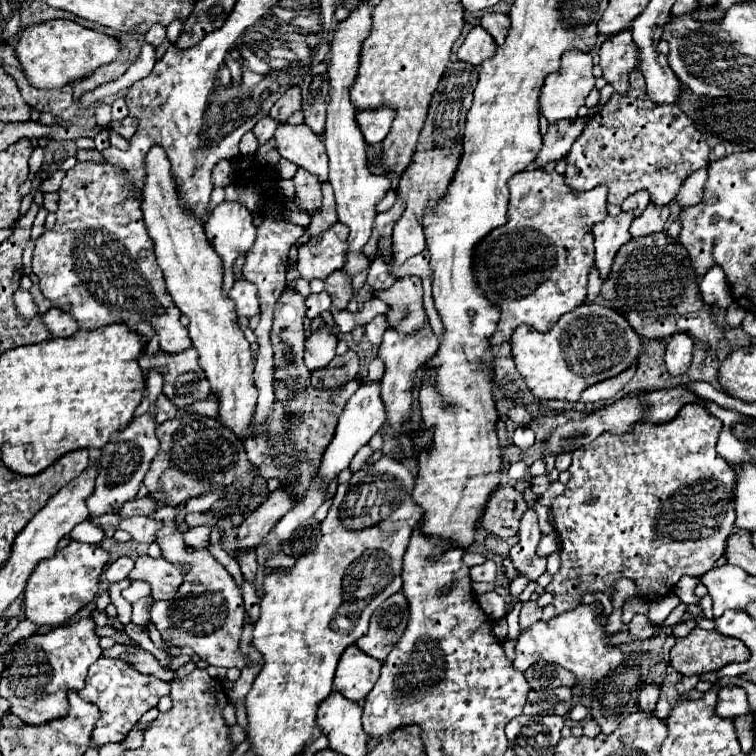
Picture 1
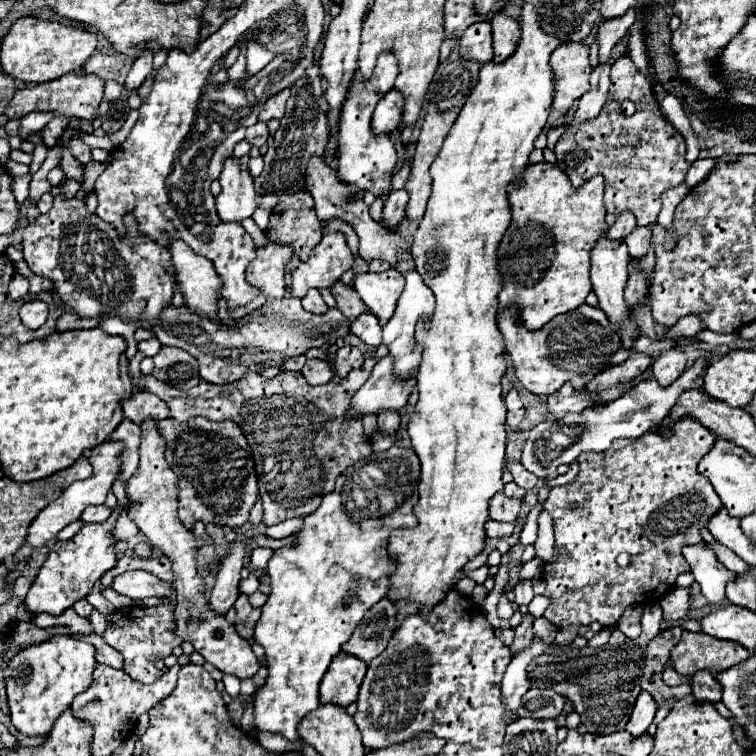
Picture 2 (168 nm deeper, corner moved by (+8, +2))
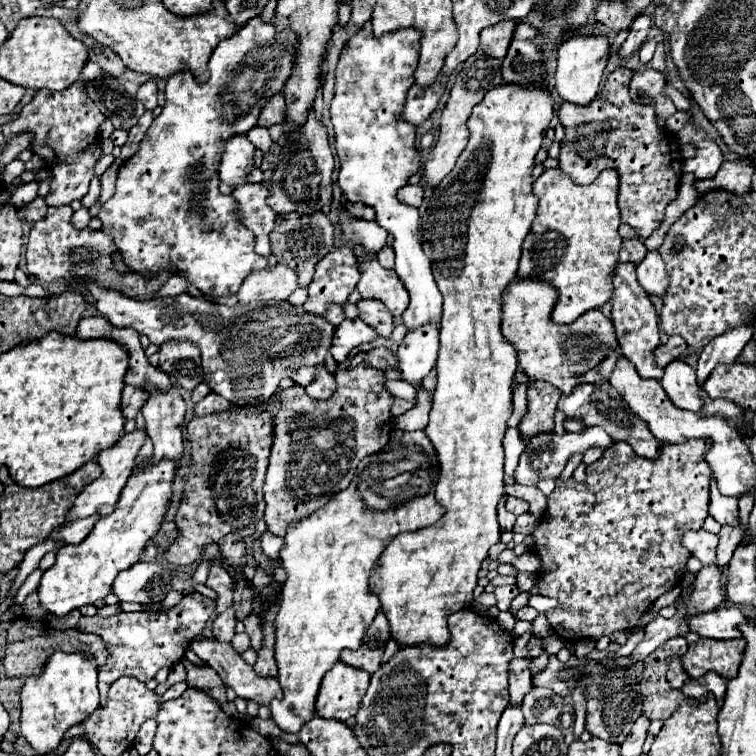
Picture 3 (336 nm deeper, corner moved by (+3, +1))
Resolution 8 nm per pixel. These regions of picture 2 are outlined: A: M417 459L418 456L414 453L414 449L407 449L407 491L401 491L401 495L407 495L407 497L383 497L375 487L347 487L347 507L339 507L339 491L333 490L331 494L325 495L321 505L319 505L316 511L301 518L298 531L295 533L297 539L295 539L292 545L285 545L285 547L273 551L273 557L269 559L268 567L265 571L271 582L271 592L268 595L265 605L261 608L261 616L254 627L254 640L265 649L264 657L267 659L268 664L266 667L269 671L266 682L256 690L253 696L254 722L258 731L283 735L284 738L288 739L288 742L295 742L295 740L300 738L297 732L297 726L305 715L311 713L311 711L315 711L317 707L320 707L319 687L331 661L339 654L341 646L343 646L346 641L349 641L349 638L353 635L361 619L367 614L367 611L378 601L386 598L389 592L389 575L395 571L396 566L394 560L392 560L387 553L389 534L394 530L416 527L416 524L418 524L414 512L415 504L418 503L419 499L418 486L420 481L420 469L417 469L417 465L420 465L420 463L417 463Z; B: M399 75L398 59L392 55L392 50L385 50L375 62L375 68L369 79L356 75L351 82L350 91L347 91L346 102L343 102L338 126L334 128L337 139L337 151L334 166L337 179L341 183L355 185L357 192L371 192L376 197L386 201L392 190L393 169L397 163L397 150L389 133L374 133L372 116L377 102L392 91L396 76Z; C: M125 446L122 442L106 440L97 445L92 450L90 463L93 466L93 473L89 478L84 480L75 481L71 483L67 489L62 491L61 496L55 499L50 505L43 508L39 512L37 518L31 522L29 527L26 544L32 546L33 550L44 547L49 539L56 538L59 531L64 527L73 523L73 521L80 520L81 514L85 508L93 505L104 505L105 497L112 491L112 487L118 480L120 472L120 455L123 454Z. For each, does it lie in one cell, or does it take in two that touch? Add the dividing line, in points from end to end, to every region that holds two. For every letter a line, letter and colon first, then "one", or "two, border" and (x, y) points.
A: one
B: one
C: one

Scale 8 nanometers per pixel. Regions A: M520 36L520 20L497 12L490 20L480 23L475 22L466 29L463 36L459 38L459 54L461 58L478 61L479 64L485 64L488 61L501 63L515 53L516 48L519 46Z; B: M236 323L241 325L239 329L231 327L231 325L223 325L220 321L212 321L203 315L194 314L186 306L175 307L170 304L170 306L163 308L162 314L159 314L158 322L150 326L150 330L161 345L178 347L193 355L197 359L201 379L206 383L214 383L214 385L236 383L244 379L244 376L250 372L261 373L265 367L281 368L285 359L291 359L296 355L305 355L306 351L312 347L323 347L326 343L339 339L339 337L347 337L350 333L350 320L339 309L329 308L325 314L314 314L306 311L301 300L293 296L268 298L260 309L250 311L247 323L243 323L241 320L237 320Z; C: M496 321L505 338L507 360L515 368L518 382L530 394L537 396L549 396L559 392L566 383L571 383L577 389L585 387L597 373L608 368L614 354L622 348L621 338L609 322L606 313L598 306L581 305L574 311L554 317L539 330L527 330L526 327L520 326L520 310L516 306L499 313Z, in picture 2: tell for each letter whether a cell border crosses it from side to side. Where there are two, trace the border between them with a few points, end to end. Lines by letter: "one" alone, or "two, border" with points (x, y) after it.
A: two, border (490, 20), (493, 49), (492, 60)
B: one
C: one

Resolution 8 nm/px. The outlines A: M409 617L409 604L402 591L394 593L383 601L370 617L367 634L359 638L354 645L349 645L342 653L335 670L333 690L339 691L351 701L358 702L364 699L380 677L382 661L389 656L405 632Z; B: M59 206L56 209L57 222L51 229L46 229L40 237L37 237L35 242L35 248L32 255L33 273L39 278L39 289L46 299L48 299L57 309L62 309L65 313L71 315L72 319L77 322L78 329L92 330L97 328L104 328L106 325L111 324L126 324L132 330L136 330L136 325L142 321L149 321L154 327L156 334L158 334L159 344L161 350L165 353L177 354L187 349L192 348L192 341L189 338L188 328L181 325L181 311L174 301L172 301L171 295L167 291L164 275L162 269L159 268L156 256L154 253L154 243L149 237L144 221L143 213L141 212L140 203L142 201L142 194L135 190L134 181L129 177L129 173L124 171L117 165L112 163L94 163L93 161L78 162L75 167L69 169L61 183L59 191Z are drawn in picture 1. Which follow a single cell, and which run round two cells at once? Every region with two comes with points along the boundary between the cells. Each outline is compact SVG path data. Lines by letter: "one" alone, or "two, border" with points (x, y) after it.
A: two, border (354, 645), (368, 654), (381, 661)
B: one

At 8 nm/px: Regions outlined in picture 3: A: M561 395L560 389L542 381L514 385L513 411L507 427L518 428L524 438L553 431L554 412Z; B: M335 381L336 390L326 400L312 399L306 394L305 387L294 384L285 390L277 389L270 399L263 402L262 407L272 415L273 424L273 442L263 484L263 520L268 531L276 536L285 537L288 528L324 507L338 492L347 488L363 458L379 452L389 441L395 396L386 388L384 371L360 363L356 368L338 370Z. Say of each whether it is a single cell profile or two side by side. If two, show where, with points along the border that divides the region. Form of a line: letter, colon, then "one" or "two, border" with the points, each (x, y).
A: two, border (528, 384), (526, 410), (517, 427)
B: one

